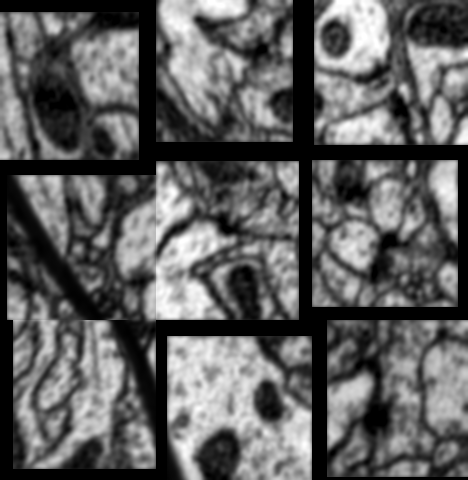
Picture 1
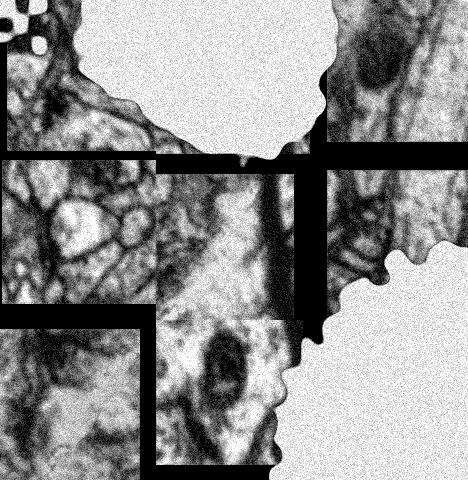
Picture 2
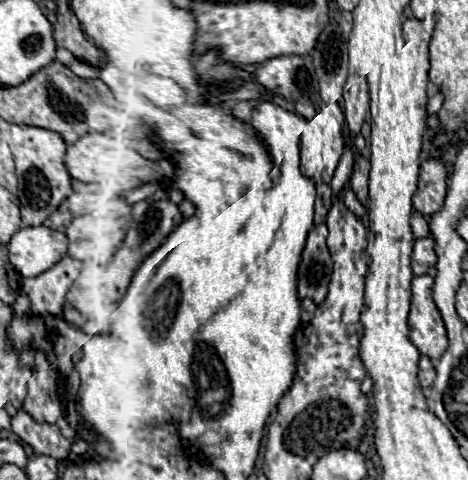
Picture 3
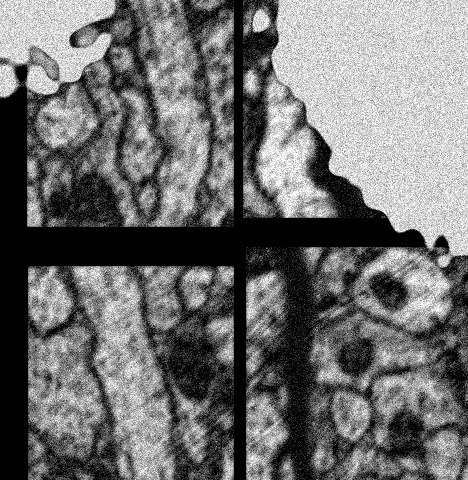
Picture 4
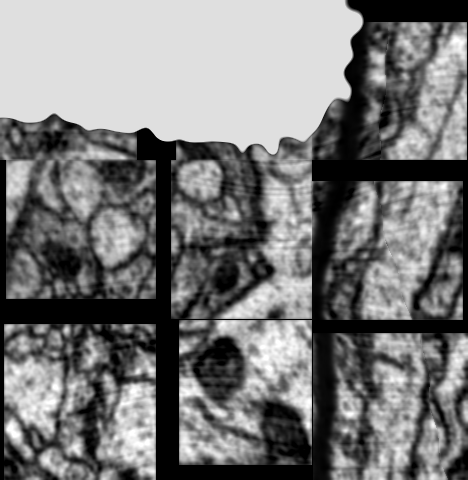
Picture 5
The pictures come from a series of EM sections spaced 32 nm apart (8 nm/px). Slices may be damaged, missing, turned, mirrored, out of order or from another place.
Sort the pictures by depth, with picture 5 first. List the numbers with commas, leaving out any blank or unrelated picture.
5, 3, 2, 4, 1

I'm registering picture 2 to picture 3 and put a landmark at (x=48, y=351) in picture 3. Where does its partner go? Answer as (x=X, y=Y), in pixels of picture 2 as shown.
(x=52, y=366)

